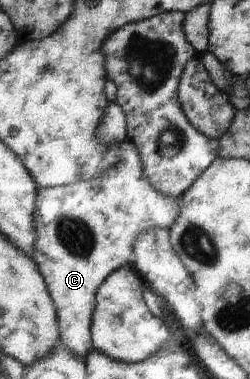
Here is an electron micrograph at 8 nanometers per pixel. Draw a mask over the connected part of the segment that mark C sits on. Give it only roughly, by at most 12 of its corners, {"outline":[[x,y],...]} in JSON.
{"outline":[[134,143],[100,177],[37,187],[36,265],[76,357],[94,295],[180,211]]}

